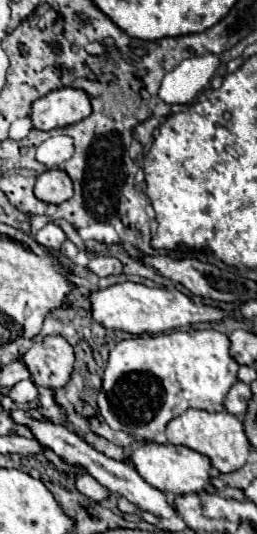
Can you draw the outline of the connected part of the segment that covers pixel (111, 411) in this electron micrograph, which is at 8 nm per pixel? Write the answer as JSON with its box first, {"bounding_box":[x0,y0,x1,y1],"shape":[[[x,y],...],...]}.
{"bounding_box":[97,329,239,441],"shape":[[[215,329],[131,337],[127,341],[117,343],[109,355],[103,375],[103,387],[97,399],[99,411],[113,431],[125,431],[153,441],[159,433],[165,431],[171,419],[179,417],[187,409],[201,409],[209,413],[225,411],[223,399],[229,393],[229,389],[239,381],[237,371],[239,363],[229,355],[229,337]]]}

